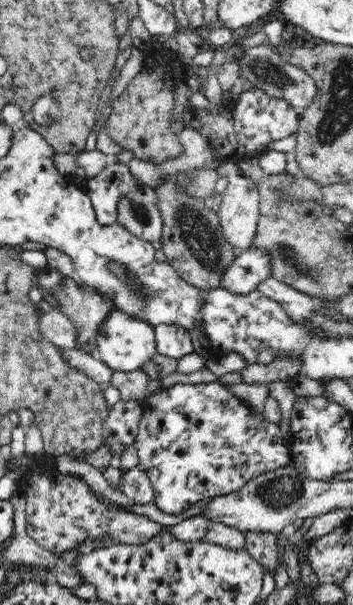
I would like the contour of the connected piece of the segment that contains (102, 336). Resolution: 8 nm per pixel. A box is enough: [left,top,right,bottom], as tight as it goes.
[96,310,157,371]

